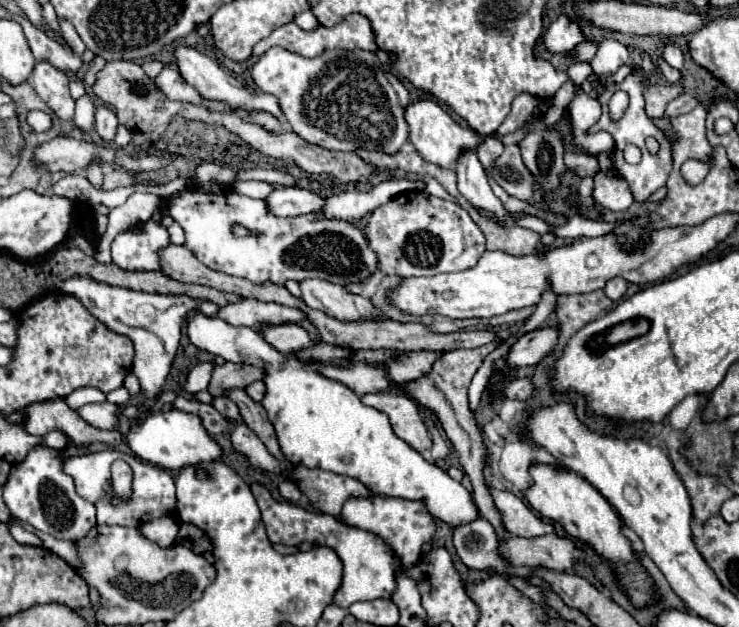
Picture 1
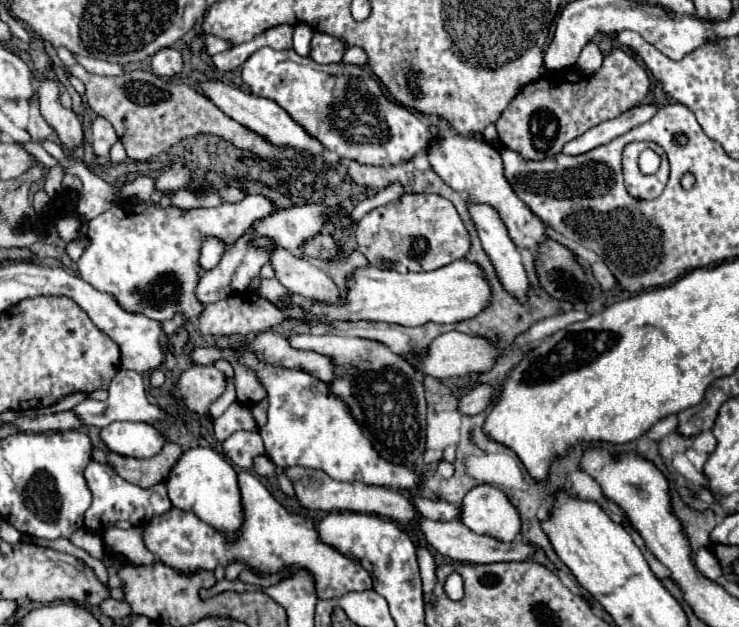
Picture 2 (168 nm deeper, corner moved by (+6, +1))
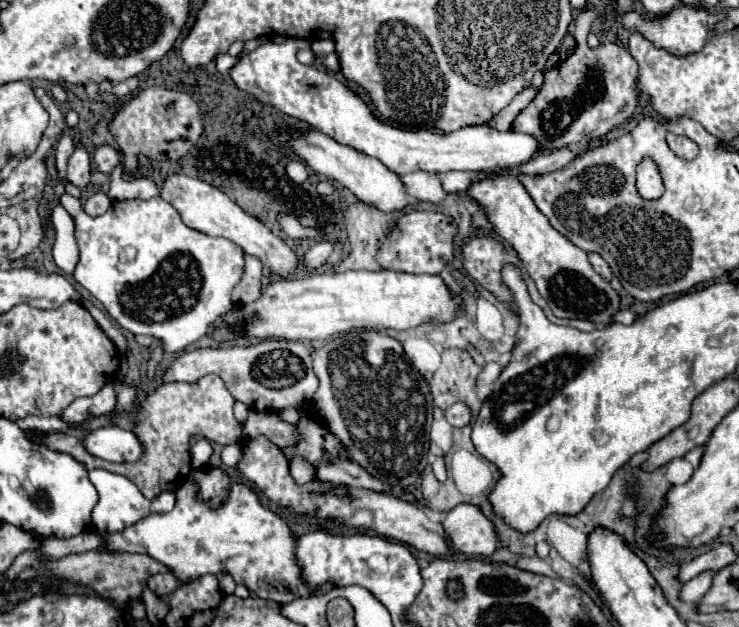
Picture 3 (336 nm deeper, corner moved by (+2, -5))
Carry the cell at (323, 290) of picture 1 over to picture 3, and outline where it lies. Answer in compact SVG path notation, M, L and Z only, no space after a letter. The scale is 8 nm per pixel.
M172 174L162 184L162 198L174 206L174 210L180 214L182 222L188 228L194 228L208 236L224 236L232 242L236 242L246 254L252 254L262 260L262 264L272 268L272 274L290 278L294 276L296 268L300 266L300 260L294 256L294 252L284 244L282 238L272 234L260 220L246 214L236 202L232 202L222 190L218 190L212 184L200 182L198 178L188 178L182 174Z

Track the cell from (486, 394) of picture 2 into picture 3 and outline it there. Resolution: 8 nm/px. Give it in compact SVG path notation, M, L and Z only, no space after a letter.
M456 402L456 404L452 404L450 408L444 410L444 418L454 428L462 428L462 426L466 426L470 422L470 408L464 406L464 404L460 404L460 402Z

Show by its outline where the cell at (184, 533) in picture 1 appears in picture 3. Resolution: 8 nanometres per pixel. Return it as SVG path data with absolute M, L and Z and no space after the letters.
M192 476L176 490L176 506L164 514L148 514L122 532L102 532L104 544L110 552L138 552L148 554L170 568L184 584L196 580L202 574L230 574L236 584L246 586L264 600L288 604L302 596L324 594L332 590L332 584L310 590L300 582L300 568L294 564L296 538L288 524L274 512L266 510L258 494L246 486L232 482L228 498L218 508L208 506L198 498L198 484Z

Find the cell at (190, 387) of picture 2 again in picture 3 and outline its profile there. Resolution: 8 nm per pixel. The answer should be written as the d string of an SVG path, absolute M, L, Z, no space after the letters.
M208 374L208 376L200 378L198 382L162 384L152 394L148 394L146 400L138 406L136 424L134 424L132 432L142 442L144 452L136 462L114 464L114 462L106 462L102 458L92 458L88 452L84 452L78 438L66 434L66 432L52 432L52 434L46 434L44 438L36 438L36 442L46 444L50 450L70 454L80 464L84 464L86 470L104 468L108 472L122 474L128 480L132 480L146 498L154 498L166 490L174 492L186 482L186 478L190 474L190 452L188 452L190 436L204 436L210 442L218 442L222 446L240 442L242 424L234 418L232 406L234 406L234 398L232 398L232 394L228 394L228 388L224 386L224 382L220 382L220 378L216 378L216 374Z

